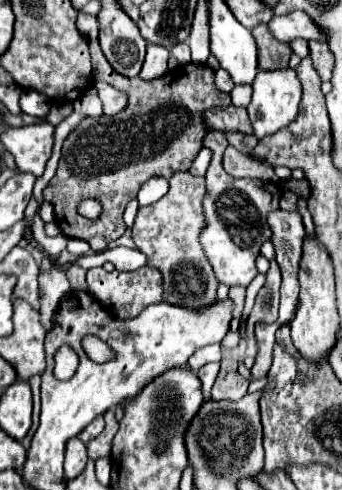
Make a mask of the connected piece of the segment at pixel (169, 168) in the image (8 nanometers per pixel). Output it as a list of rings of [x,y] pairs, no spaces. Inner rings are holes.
[[[89,41],[89,49],[91,49],[91,63],[93,63],[93,77],[95,81],[105,81],[109,85],[113,85],[115,89],[123,91],[129,97],[127,107],[113,115],[113,117],[91,117],[81,121],[65,139],[63,143],[63,157],[59,161],[57,173],[55,177],[49,181],[49,185],[43,191],[45,201],[51,201],[55,205],[55,221],[61,229],[63,235],[67,237],[77,237],[87,241],[93,251],[105,251],[107,245],[111,241],[115,241],[117,237],[123,235],[123,231],[127,229],[127,225],[123,223],[123,209],[127,205],[127,201],[131,201],[133,197],[137,197],[139,187],[149,179],[149,177],[165,177],[169,179],[175,171],[183,171],[189,169],[193,159],[197,157],[197,153],[203,147],[203,139],[207,135],[207,125],[203,119],[203,113],[209,111],[211,107],[219,107],[219,105],[231,105],[231,95],[223,93],[215,87],[215,79],[213,79],[213,69],[209,65],[181,65],[173,71],[169,71],[167,75],[145,83],[141,77],[123,77],[119,75],[109,61],[105,59],[105,55],[101,53],[99,41]],[[85,199],[95,199],[103,205],[103,211],[97,219],[87,219],[81,217],[77,207],[81,205],[81,201]]]

